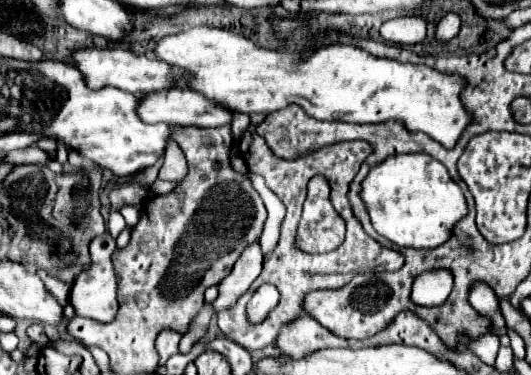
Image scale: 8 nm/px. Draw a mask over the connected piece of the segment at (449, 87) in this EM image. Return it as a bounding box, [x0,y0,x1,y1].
[154,27,470,147]

